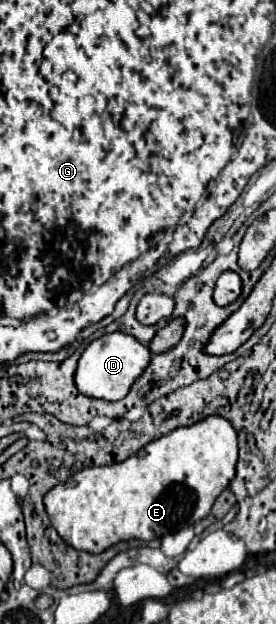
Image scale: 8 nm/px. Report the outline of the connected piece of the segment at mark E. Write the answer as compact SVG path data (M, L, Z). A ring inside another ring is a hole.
M211 415L195 425L179 427L143 449L139 449L129 459L107 465L107 467L87 467L71 475L65 483L55 485L45 495L45 511L51 519L51 525L59 537L73 549L87 553L101 553L107 547L125 541L125 539L159 539L167 533L175 533L183 527L193 525L195 521L209 515L215 499L235 477L237 463L237 433L225 417Z

